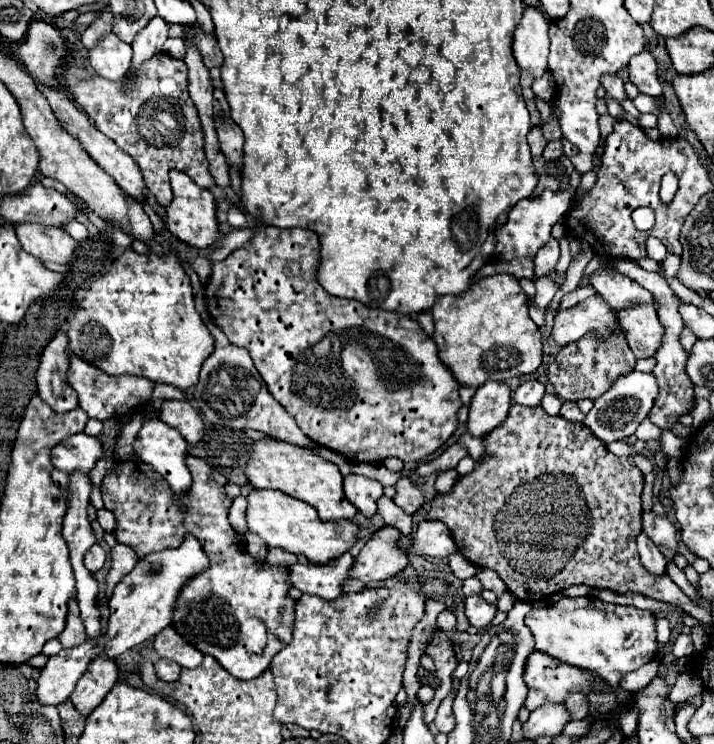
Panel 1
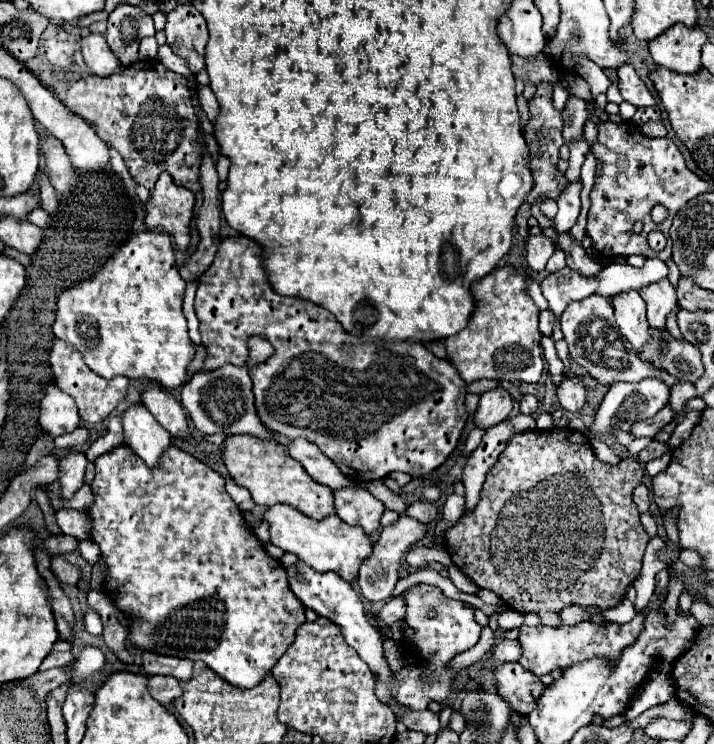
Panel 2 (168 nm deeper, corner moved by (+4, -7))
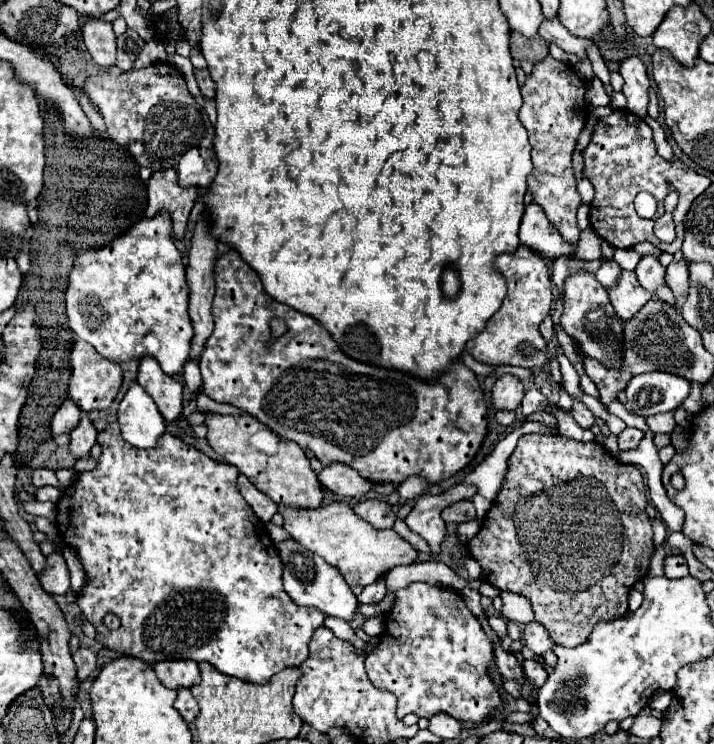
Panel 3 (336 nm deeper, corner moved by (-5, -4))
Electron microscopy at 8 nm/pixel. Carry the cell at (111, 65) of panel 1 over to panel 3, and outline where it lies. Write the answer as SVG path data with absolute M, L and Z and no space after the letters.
M98 17L88 19L82 27L82 39L96 65L112 67L116 63L116 35L110 23Z

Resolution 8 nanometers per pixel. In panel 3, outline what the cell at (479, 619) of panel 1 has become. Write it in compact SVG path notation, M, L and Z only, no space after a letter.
M410 583L408 587L396 591L396 601L386 617L386 631L382 641L366 655L366 673L374 687L388 689L398 697L398 719L408 713L418 717L434 717L436 713L448 713L456 721L484 723L492 719L494 711L502 709L504 699L498 687L488 677L488 665L494 659L492 643L482 631L478 619L470 613L464 599L444 587L434 587L428 583Z

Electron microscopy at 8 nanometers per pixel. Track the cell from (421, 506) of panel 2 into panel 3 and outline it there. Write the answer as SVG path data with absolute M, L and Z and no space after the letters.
M458 501L442 511L442 519L446 523L462 523L462 521L472 521L476 519L476 509L472 501Z

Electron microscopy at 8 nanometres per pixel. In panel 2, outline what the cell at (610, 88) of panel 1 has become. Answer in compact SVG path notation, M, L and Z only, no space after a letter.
M579 58L577 60L577 68L575 68L575 72L591 86L591 92L593 92L593 96L599 96L599 94L605 94L607 92L607 88L611 86L611 82L609 82L609 78L607 78L607 74L595 64L595 62L591 62L591 60L587 60L587 58Z

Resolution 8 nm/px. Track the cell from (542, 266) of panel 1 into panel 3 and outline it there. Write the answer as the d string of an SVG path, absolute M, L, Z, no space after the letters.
M530 203L522 217L520 243L530 245L548 259L556 259L560 255L572 255L576 251L576 245L568 245L560 237L558 229L548 221L546 213L536 203Z

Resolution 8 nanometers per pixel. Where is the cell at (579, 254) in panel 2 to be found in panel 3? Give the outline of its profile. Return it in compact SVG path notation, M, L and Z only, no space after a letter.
M546 55L544 61L536 63L532 73L526 75L522 91L522 107L518 113L520 123L526 127L530 145L532 145L532 163L534 169L528 175L528 191L534 197L548 219L558 227L564 241L576 245L580 231L576 227L576 209L580 205L580 195L574 183L574 169L572 169L572 155L578 135L586 123L586 87L588 83L582 81L576 71Z

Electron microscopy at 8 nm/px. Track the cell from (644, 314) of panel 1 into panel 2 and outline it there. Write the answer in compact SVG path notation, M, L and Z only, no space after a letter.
M623 292L613 296L613 308L621 334L631 342L633 348L637 348L637 352L641 352L643 346L651 340L643 298L637 292Z

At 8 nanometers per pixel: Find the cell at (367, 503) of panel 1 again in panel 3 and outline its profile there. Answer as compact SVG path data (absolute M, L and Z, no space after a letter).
M364 499L358 505L354 505L354 513L368 521L376 529L390 529L396 521L396 515L392 513L390 505L378 499Z

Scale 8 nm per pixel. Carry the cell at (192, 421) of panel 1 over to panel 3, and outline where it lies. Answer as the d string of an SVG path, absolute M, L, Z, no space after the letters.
M156 213L156 217L138 221L136 225L132 225L132 229L128 229L128 233L124 233L124 237L116 237L116 241L112 241L112 245L104 245L104 249L90 249L84 251L84 255L78 255L78 261L74 261L74 267L70 271L70 285L66 291L66 313L70 319L70 329L80 339L88 341L104 359L122 363L150 355L144 357L144 361L140 361L138 365L138 383L154 399L166 421L174 421L180 415L182 383L168 375L178 373L188 361L192 321L188 317L186 269L182 263L182 253L172 241L172 221L168 213Z

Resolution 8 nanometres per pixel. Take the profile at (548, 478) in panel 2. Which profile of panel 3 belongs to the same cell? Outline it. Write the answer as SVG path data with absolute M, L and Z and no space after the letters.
M528 433L528 435L520 437L520 441L508 461L508 473L506 473L502 491L494 499L492 509L488 511L480 533L468 543L468 549L470 549L472 559L476 559L480 563L484 581L488 581L490 585L494 585L500 591L514 591L518 595L524 595L532 603L536 621L540 625L544 625L544 629L548 631L552 641L562 647L574 647L588 639L592 627L598 621L620 619L628 611L628 593L630 593L632 585L648 575L654 545L652 545L652 527L650 527L650 517L646 515L646 505L648 505L648 499L646 499L646 491L644 491L644 477L640 475L638 467L620 463L604 449L604 445L600 445L596 441L578 443L578 441L566 439L562 435Z

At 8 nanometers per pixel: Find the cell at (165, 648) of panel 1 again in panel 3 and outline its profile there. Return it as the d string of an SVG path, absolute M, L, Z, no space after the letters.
M162 661L154 665L154 671L168 689L190 689L192 685L200 683L200 671L196 661Z

